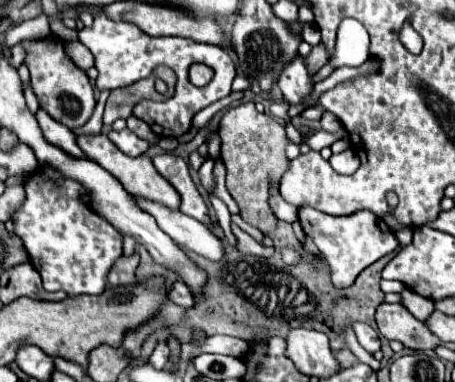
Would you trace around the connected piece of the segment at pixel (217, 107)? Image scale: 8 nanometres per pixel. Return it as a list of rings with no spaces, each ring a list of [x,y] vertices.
[[[243,92],[231,93],[227,97],[209,105],[193,117],[192,125],[201,129],[205,127],[212,117],[219,111],[229,107],[234,101],[241,99]]]

